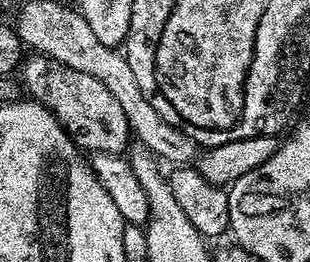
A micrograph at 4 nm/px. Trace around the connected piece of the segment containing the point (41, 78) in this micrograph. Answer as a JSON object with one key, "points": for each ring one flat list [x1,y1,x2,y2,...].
{"points":[[40,53,28,54,22,60,22,71,21,83,26,94,37,103,45,103,84,152,122,156,128,150,127,142,132,142,133,132,125,109,121,109,117,97,113,97,113,93,109,93,107,86,97,81,97,77,89,77,89,73,53,63,48,55]]}

